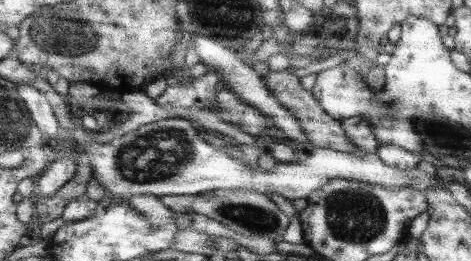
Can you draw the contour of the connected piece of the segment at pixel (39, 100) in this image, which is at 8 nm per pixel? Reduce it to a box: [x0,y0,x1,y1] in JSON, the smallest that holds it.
[16,84,60,137]

